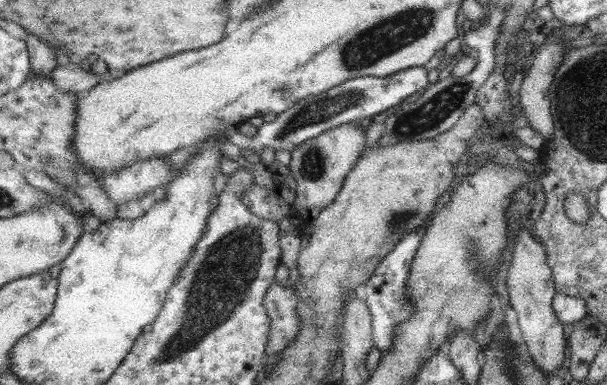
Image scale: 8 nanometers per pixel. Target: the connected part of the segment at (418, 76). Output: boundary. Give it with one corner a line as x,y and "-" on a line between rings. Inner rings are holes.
412,66
410,69
400,70
398,73
389,74
387,77
360,77
352,78
326,92
299,100
292,108
279,114
274,122
265,122
258,128
257,135
250,137
238,130
230,133
230,142
240,148
251,148
265,158
264,150
269,146
277,153
280,150
293,152
297,146
316,138
331,128
341,124
355,122
359,118
376,116
390,106
398,104
406,96
426,88
426,70
421,66

